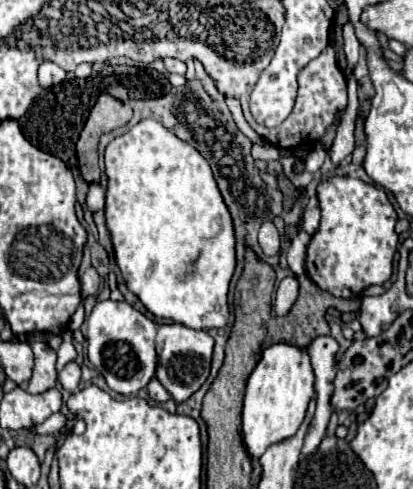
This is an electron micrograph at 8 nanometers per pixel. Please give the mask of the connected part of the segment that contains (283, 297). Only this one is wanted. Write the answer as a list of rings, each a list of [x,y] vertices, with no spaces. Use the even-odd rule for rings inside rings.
[[[288,274],[288,276],[278,284],[278,290],[276,290],[276,300],[274,300],[274,310],[276,310],[276,314],[278,314],[278,316],[288,314],[288,310],[290,310],[292,304],[296,302],[298,294],[300,294],[298,276]]]

